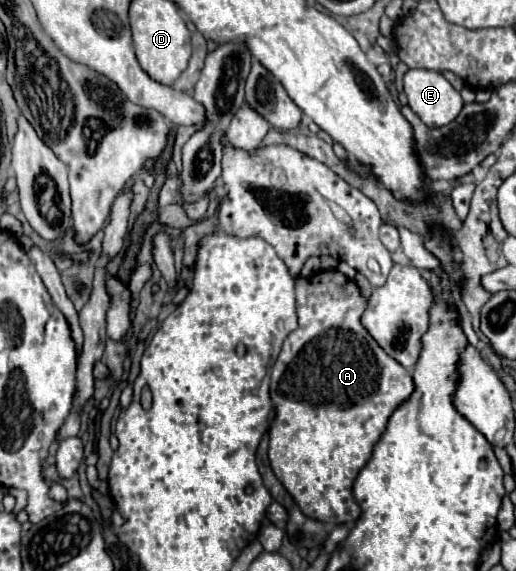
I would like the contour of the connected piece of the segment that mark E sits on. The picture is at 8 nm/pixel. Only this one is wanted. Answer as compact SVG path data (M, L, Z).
M409 69L403 77L403 91L409 99L409 107L427 127L451 123L463 107L461 95L439 71Z

